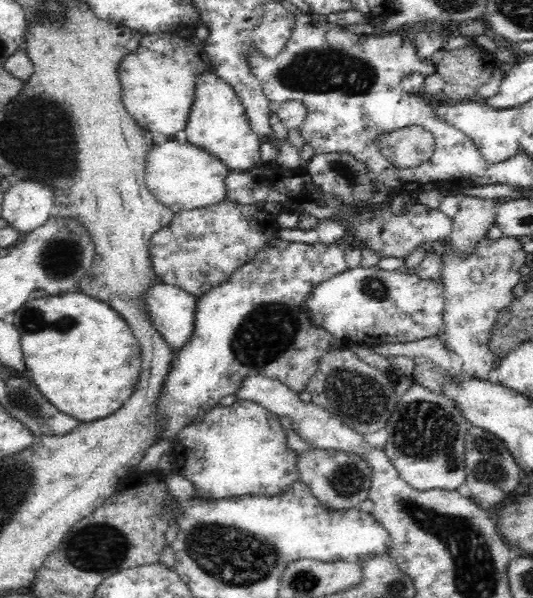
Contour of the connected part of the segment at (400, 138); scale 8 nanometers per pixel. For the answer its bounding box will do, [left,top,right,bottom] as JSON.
[380,125,435,169]

